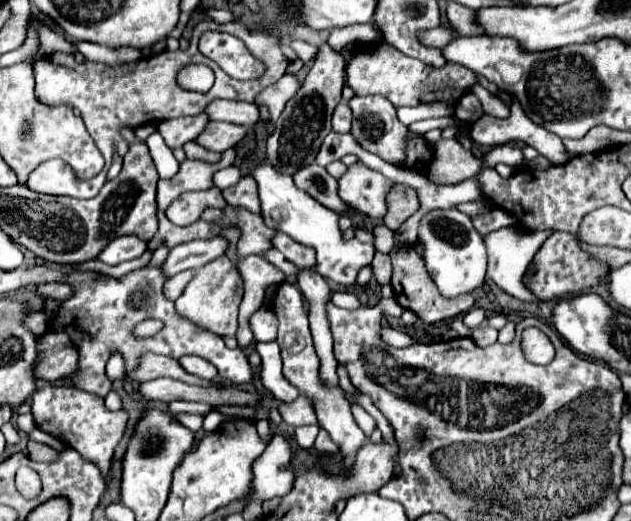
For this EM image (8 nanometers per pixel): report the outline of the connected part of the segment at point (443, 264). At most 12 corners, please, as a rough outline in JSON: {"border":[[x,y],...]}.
{"border":[[433,210],[419,238],[445,298],[483,286],[485,242],[467,214]]}

